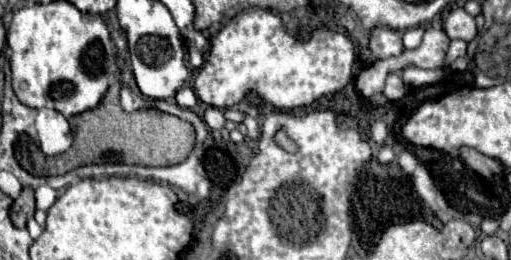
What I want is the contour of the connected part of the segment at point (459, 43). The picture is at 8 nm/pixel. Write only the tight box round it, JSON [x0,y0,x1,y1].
[445,40,467,64]

